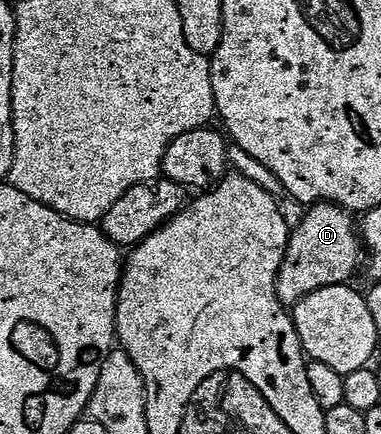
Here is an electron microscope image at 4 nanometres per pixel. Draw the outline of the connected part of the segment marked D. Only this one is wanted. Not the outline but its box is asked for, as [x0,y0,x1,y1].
[278,203,364,305]

